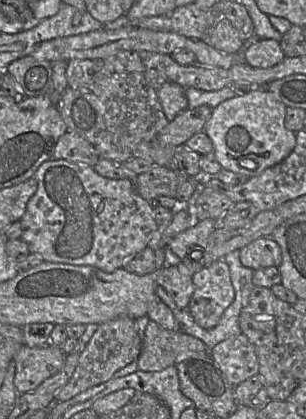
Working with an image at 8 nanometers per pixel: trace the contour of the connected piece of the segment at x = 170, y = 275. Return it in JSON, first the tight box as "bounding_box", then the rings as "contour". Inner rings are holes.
{"bounding_box":[155,262,194,309],"contour":[[[182,262],[177,265],[164,265],[155,271],[156,283],[162,286],[173,298],[178,307],[188,309],[194,292],[191,274],[186,272]]]}

